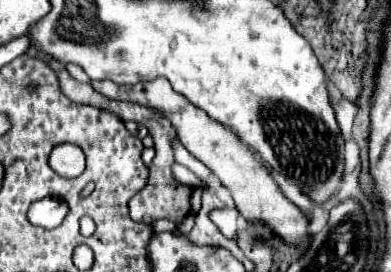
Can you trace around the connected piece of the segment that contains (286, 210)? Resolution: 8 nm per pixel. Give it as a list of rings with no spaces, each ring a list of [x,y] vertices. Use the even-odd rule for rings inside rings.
[[[156,78],[152,82],[134,84],[134,86],[118,86],[118,84],[100,86],[100,82],[92,82],[92,88],[108,98],[138,102],[166,114],[172,120],[178,138],[186,146],[186,150],[194,154],[202,164],[206,164],[220,178],[220,182],[232,192],[232,198],[238,210],[242,212],[242,216],[248,222],[262,222],[262,224],[266,222],[266,226],[270,226],[286,244],[296,248],[294,250],[296,254],[300,254],[298,252],[300,244],[310,240],[306,234],[308,220],[304,218],[304,214],[282,194],[282,190],[272,180],[270,172],[260,162],[256,162],[252,152],[248,152],[232,132],[228,132],[220,122],[208,118],[206,112],[198,110],[196,106],[190,106],[190,102],[182,94],[176,94],[172,90],[166,78]]]

